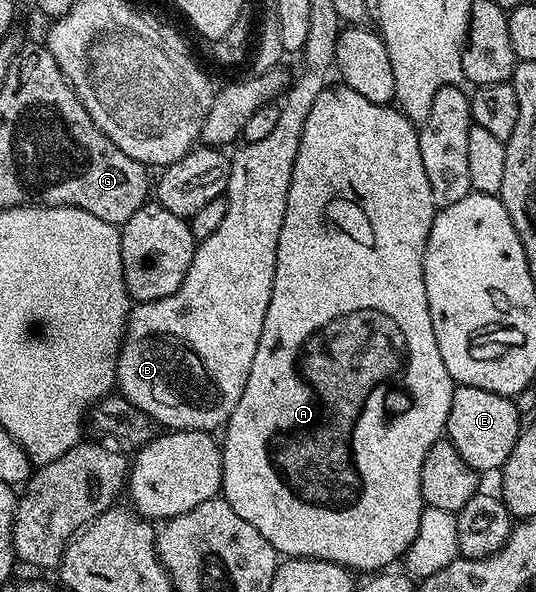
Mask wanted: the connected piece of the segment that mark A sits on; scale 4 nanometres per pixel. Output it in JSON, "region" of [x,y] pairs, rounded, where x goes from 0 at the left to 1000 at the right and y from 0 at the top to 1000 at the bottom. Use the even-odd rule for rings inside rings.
{"region":[[[640,144],[606,145],[563,218],[563,245],[556,245],[556,265],[541,299],[534,367],[526,373],[526,394],[519,394],[511,488],[504,495],[496,542],[489,542],[481,596],[474,596],[459,657],[451,657],[451,671],[425,706],[425,730],[414,750],[414,841],[451,880],[474,887],[524,939],[616,948],[659,968],[709,968],[729,959],[744,938],[746,943],[759,939],[761,922],[780,907],[780,887],[795,855],[787,840],[787,785],[806,753],[830,733],[853,655],[832,623],[832,610],[825,610],[825,596],[817,596],[810,549],[802,549],[802,515],[795,508],[791,422],[815,355],[795,284],[787,280],[778,209],[765,206],[737,179],[683,171],[683,164],[660,157],[660,150]]]}

